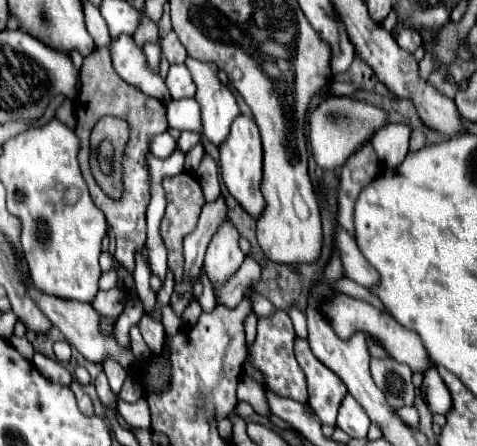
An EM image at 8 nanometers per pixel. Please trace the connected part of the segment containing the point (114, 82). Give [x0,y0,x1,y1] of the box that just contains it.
[75,47,167,271]

